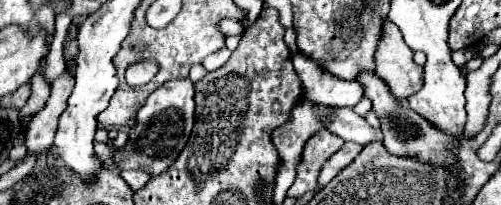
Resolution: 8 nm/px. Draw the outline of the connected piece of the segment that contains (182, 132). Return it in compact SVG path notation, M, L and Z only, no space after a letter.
M175 78L165 82L159 90L149 94L143 108L137 112L137 122L129 132L123 148L111 152L111 160L119 170L147 170L151 176L163 174L179 156L193 130L193 84L189 78Z

